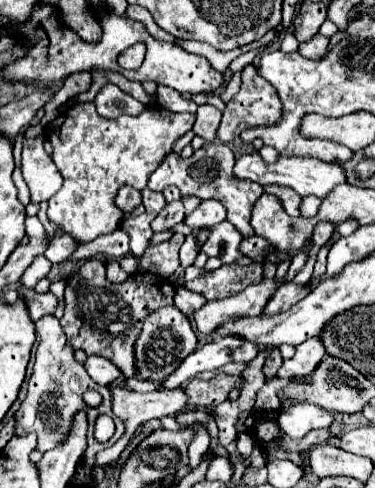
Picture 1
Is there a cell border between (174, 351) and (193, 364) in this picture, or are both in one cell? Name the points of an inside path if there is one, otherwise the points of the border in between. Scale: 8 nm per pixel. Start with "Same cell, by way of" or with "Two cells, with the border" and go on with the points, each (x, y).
Two cells, with the border (159, 383), (162, 379), (167, 378), (170, 373), (173, 373), (179, 367), (179, 364), (198, 348)

